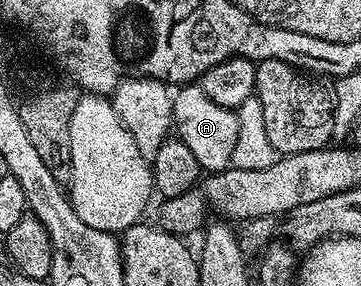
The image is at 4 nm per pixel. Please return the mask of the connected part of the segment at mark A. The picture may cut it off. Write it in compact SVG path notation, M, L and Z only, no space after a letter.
M184 84L172 95L172 124L175 137L180 138L186 148L190 148L201 171L215 172L231 167L234 143L238 141L238 116L235 110L214 104L214 100L202 92L199 84Z

